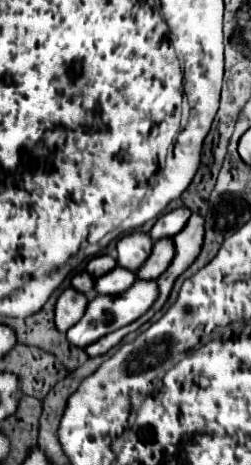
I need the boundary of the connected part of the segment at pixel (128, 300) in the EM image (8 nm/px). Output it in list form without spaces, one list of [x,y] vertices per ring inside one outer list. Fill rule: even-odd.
[[[136,281],[130,289],[126,289],[120,295],[114,295],[114,297],[94,297],[88,303],[82,319],[66,331],[66,337],[72,345],[86,347],[86,345],[98,341],[100,337],[136,321],[140,315],[144,315],[150,309],[150,305],[154,303],[154,297],[158,297],[158,287],[154,287],[154,281]]]

